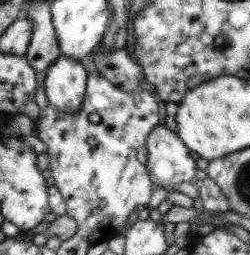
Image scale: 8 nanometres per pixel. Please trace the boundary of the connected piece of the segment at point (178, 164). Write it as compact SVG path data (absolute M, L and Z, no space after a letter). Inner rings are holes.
M160 125L148 136L148 170L150 170L152 184L166 190L173 190L178 185L189 182L196 177L197 162L192 159L193 153L182 143L178 134L171 132L166 125Z

